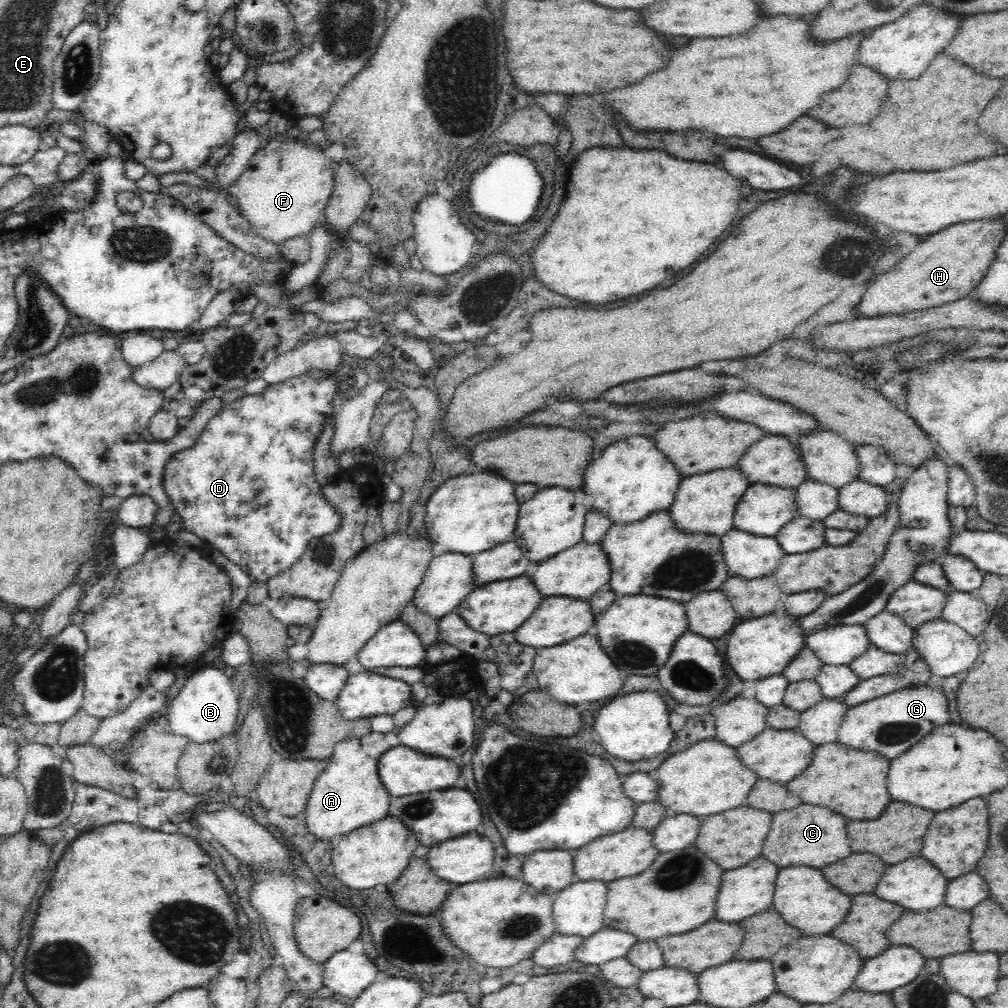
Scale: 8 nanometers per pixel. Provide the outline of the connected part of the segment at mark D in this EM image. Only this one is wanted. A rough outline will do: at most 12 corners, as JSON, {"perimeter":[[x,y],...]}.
{"perimeter":[[339,391],[245,394],[174,454],[182,530],[267,583],[342,523],[313,460]]}

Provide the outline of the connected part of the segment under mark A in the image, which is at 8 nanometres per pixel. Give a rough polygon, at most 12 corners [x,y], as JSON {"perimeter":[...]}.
{"perimeter":[[392,732],[337,742],[306,804],[335,841],[388,815],[378,758]]}

